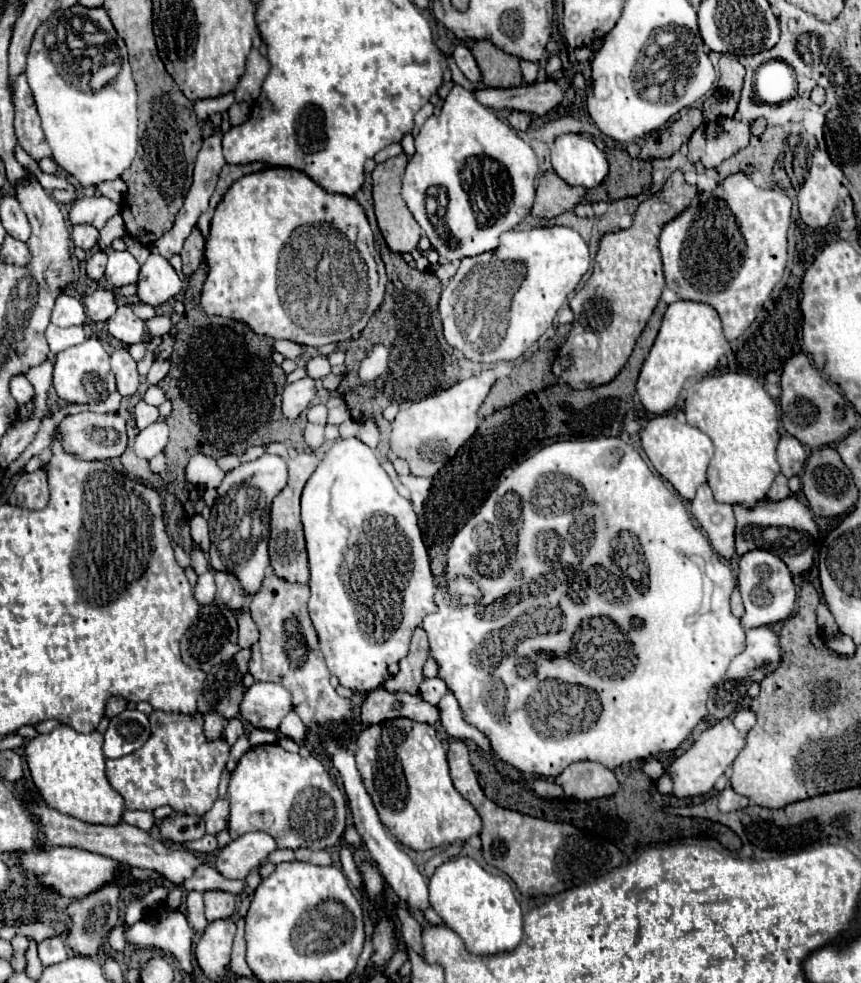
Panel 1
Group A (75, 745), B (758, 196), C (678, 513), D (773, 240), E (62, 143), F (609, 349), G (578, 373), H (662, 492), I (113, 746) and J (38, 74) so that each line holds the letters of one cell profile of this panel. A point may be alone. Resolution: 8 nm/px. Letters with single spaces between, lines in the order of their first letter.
A
B D
C H
E J
F G
I

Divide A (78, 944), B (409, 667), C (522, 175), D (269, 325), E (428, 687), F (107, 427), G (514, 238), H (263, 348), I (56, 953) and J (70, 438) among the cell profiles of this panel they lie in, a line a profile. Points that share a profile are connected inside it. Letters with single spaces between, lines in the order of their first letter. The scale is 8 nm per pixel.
A
B
C
D
E
F J
G
H
I

